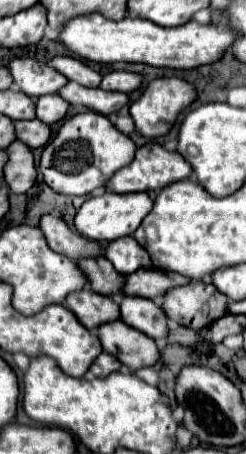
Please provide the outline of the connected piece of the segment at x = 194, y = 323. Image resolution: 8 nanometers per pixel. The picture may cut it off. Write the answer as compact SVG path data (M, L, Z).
M192 281L184 287L170 289L164 295L162 309L168 319L188 329L202 331L228 313L228 297L216 291L212 283Z

